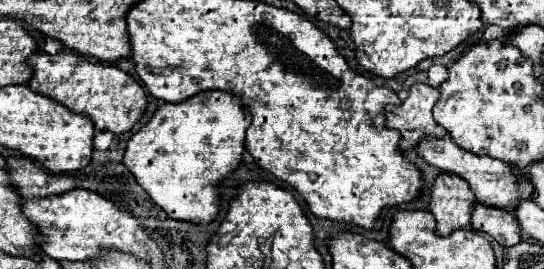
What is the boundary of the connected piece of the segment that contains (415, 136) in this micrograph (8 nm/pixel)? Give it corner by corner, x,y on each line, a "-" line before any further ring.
413,85
409,97
401,105
389,105
385,109
387,127
397,129
405,139
419,143
425,137
449,139
449,133
433,121
431,109
437,103
439,91
429,85

